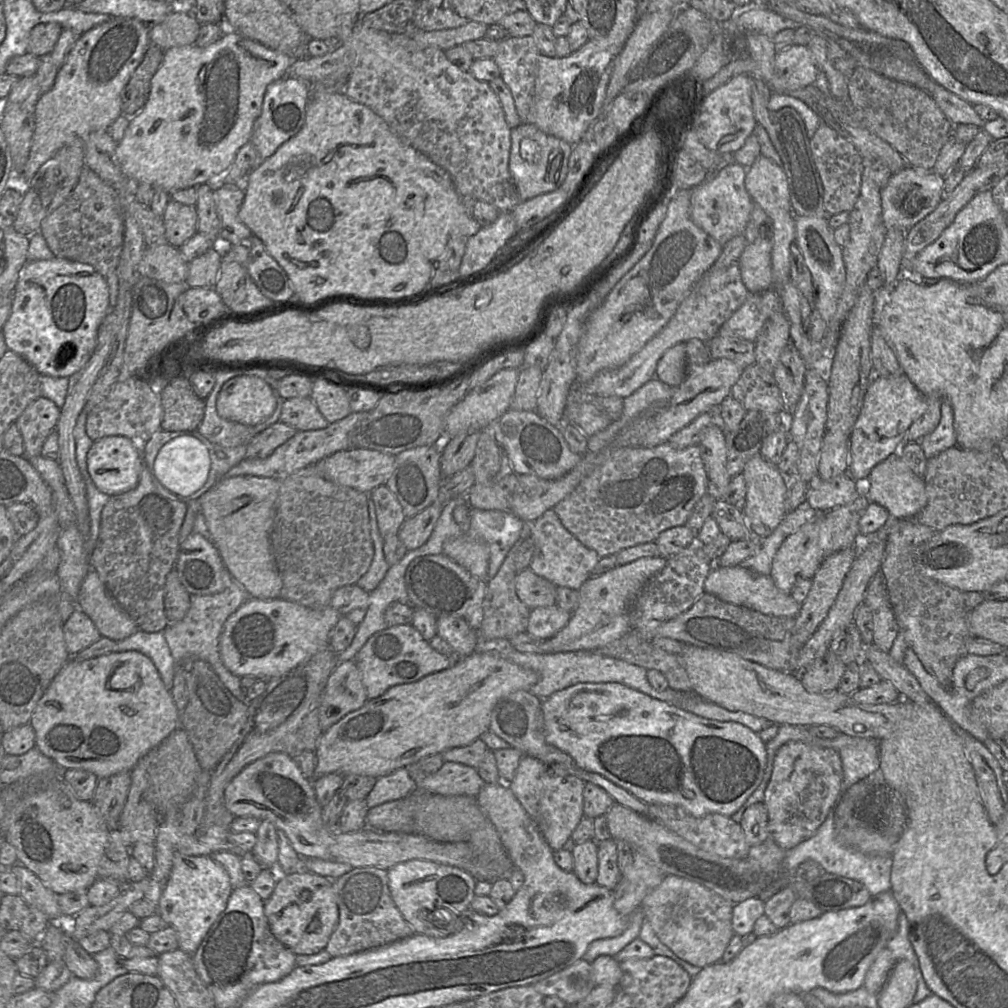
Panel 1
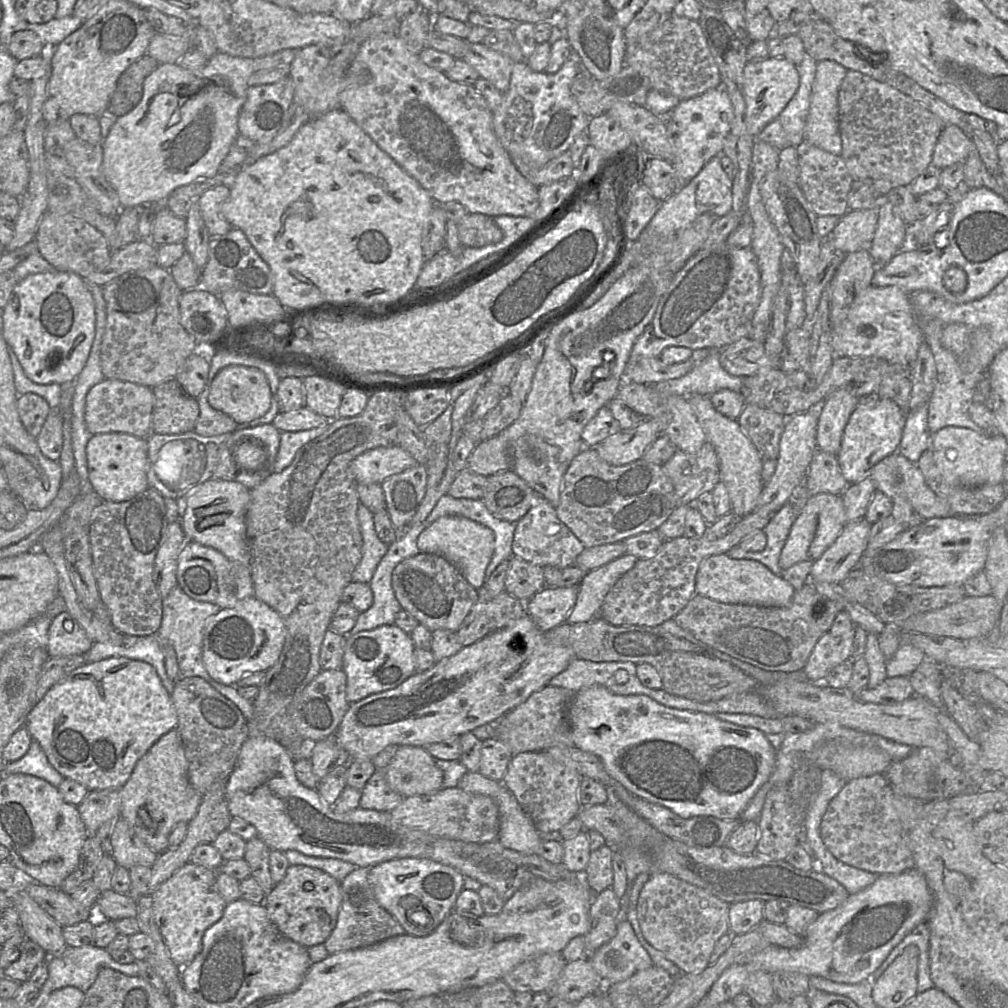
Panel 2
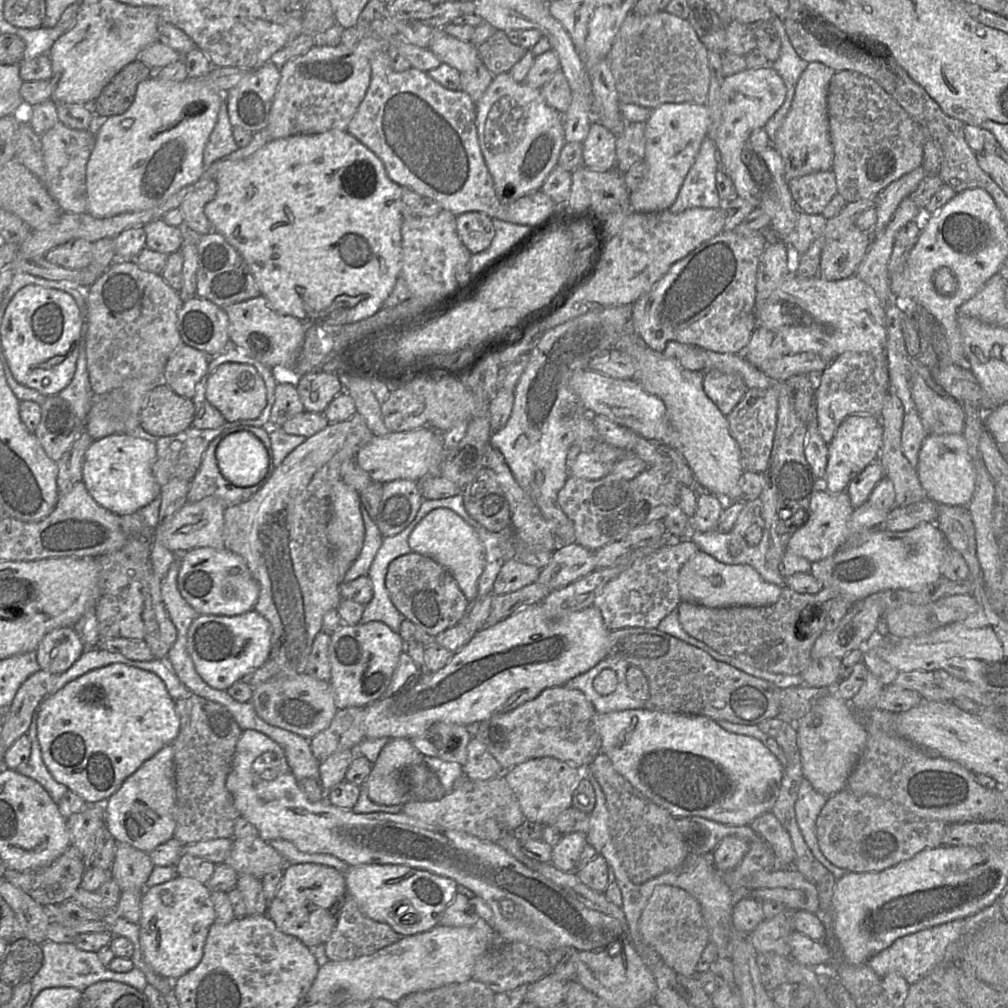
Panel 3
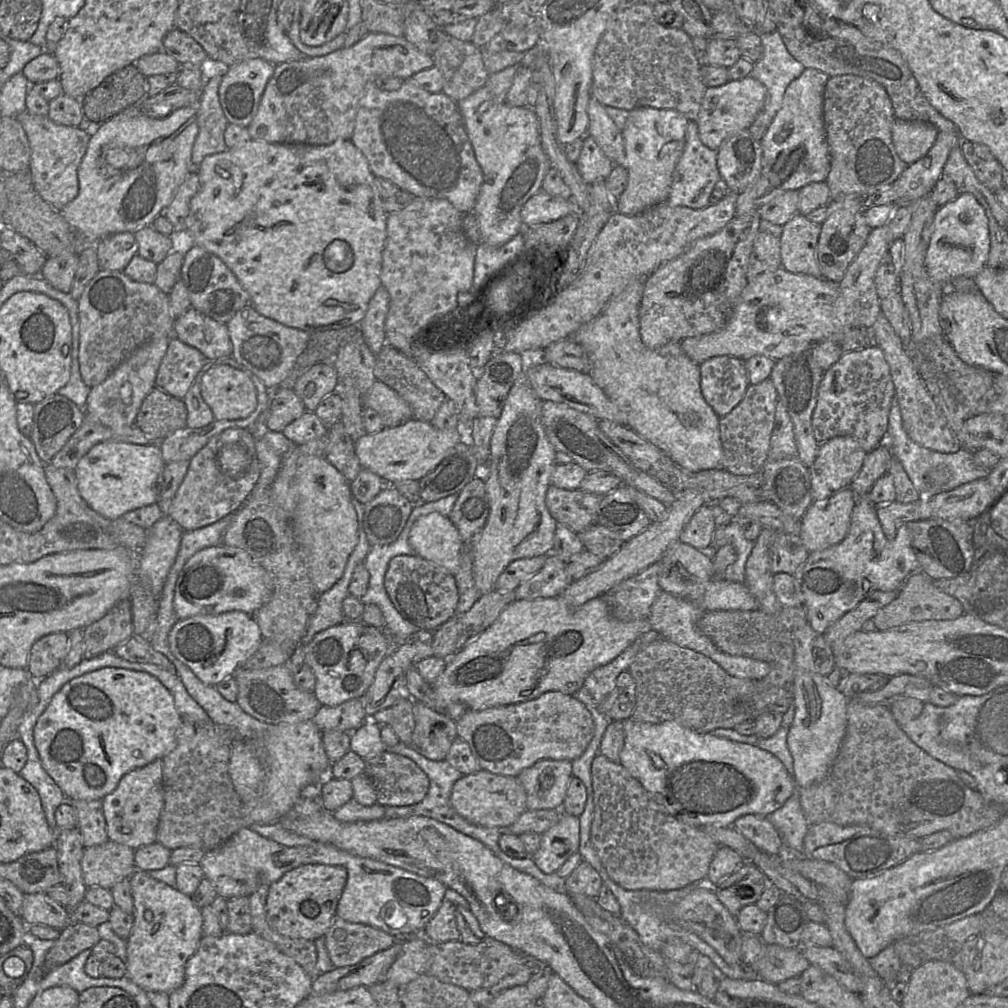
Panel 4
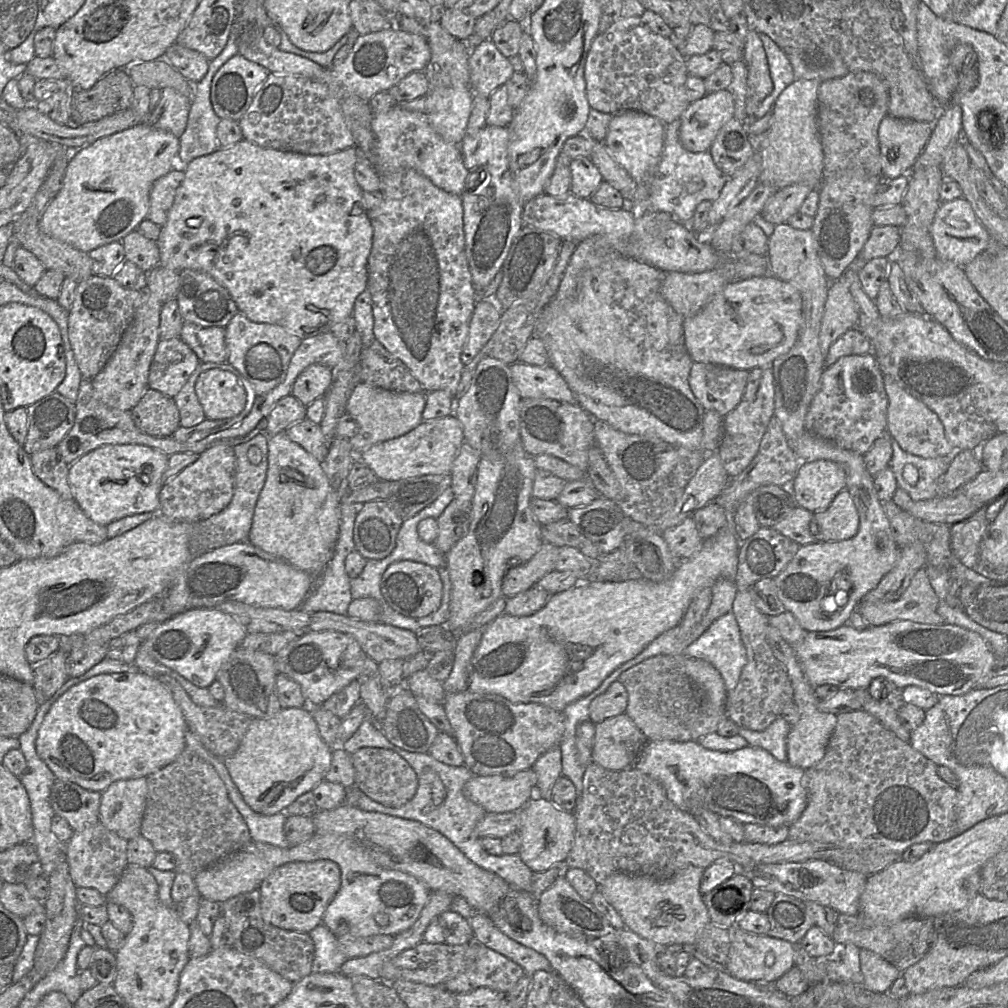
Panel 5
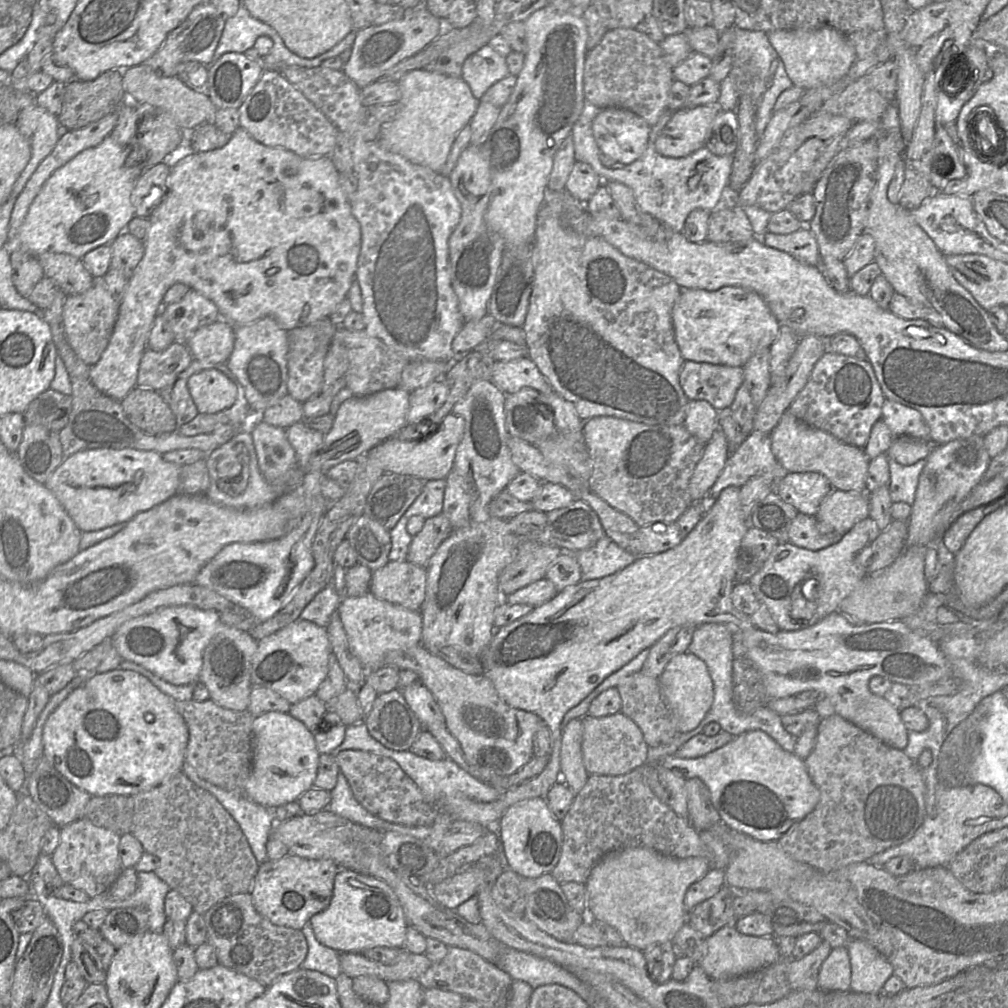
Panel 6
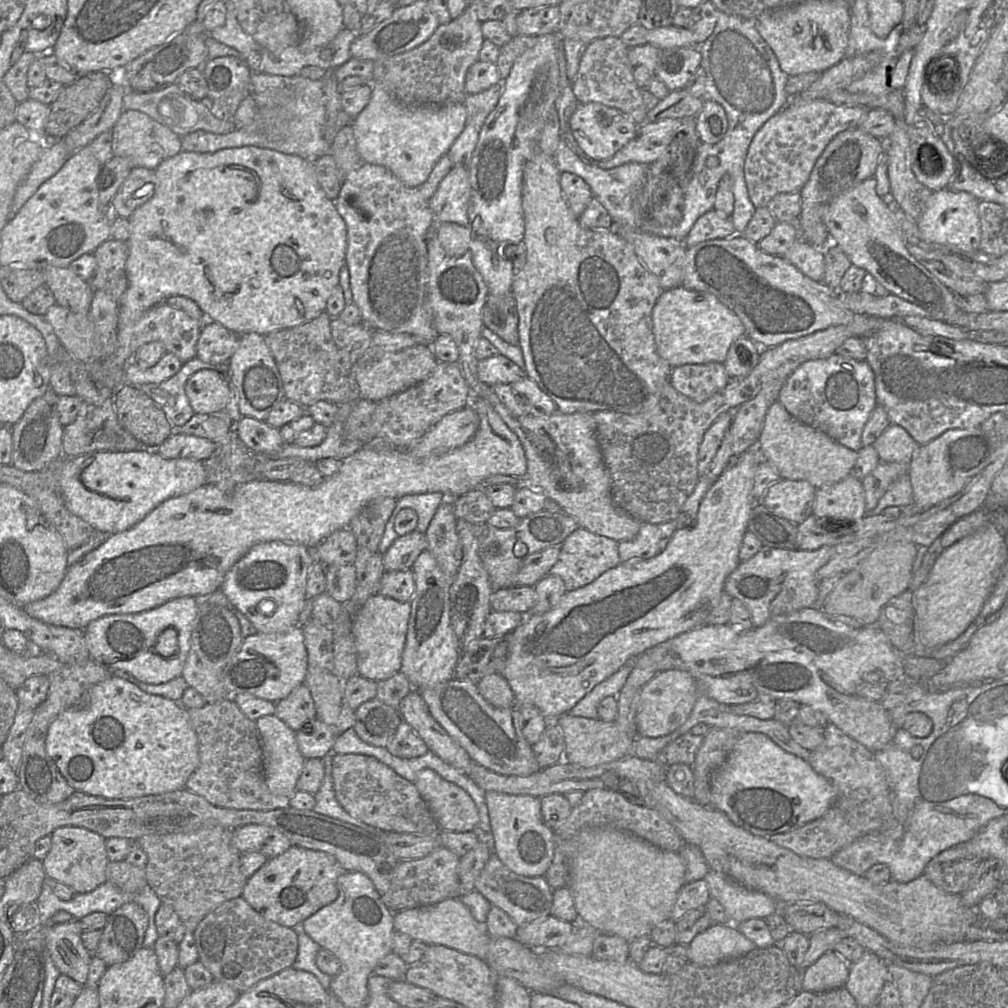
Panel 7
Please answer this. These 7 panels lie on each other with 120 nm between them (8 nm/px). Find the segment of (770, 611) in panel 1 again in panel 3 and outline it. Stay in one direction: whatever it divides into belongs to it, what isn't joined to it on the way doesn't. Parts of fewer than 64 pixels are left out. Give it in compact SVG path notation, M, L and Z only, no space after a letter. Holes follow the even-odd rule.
M700 550L681 567L678 586L683 602L711 608L769 606L778 601L784 587L767 582L751 565L725 564Z

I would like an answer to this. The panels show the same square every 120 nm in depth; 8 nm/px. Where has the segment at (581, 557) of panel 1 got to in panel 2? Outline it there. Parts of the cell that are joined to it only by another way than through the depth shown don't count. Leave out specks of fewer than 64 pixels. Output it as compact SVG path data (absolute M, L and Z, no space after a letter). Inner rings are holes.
M540 500L515 523L512 556L536 566L553 566L564 569L574 566L576 558L586 547L559 520L556 510L546 501Z

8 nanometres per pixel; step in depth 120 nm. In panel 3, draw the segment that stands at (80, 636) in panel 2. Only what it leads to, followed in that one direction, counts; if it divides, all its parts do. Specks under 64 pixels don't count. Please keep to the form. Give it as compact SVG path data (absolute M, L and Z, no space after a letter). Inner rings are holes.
M59 627L46 633L36 648L40 669L59 675L85 652L74 627Z

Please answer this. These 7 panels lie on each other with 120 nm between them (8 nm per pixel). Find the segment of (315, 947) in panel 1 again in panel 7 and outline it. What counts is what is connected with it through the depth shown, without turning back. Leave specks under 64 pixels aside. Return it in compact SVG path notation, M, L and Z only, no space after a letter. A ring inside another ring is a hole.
M291 846L282 854L269 858L247 879L241 897L264 918L286 927L293 927L337 899L337 881L345 872L336 858L326 852Z

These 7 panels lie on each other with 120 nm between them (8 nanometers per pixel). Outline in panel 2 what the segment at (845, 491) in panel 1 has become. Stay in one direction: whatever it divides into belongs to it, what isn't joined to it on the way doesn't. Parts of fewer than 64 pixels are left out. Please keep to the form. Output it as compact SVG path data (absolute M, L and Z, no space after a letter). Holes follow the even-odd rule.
M817 449L805 478L808 494L842 495L850 484L844 479L835 455Z

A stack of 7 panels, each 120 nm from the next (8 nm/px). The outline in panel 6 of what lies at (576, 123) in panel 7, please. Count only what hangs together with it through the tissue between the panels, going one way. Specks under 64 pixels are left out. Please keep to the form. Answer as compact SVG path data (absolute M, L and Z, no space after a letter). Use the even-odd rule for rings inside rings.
M603 108L592 122L593 135L600 152L628 165L645 152L651 126L630 110Z

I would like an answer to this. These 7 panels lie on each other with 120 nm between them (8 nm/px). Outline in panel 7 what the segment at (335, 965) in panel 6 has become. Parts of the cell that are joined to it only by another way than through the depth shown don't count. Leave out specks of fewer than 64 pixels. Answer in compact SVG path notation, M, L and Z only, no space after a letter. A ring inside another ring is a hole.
M298 923L291 928L298 937L298 954L292 968L312 973L326 991L331 990L330 983L333 976L322 972L316 964L317 953L322 947L305 932L303 923Z

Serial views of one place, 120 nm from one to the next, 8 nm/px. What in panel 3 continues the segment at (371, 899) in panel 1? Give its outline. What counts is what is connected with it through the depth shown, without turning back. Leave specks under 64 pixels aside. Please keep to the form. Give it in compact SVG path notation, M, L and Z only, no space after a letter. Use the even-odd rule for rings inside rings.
M347 894L340 910L335 928L325 943L325 952L330 960L353 959L369 955L396 942L401 937L388 924L375 921L365 916L359 909L355 899Z

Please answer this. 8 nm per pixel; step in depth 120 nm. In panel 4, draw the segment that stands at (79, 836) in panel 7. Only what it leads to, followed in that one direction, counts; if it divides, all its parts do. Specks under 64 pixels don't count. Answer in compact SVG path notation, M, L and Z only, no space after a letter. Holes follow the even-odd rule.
M107 840L104 843L85 846L81 860L83 881L87 887L112 887L137 869L134 849Z

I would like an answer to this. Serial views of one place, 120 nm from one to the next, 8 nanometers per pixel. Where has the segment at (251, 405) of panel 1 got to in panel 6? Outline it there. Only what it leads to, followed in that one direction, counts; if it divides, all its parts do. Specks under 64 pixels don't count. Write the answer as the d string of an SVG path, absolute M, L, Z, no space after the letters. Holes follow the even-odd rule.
M202 370L188 380L189 393L199 413L210 414L230 408L237 398L236 385L223 372Z

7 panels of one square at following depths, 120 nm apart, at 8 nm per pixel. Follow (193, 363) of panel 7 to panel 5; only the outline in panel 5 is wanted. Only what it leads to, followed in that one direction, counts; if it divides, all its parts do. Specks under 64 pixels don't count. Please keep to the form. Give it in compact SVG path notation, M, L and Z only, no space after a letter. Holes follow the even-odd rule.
M226 361L214 364L213 362L200 362L179 393L173 397L173 400L179 410L181 427L192 427L206 419L203 408L195 392L195 383L198 376L203 373L203 371L211 369L221 369L231 372L246 381L246 378Z

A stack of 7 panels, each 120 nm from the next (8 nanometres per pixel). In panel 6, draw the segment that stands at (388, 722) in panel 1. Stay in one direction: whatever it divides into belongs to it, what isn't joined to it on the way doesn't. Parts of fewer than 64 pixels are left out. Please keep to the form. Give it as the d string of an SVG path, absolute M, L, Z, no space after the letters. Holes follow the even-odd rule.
M730 486L725 489L723 489L719 496L717 497L716 501L713 503L712 506L710 506L707 511L704 513L703 517L701 520L697 523L697 525L682 539L682 541L675 547L659 553L655 555L650 555L650 556L641 556L641 557L636 557L635 561L628 565L627 567L611 574L605 577L602 577L600 579L593 579L593 580L588 580L588 581L580 581L579 583L569 586L563 590L561 590L556 596L554 596L552 599L546 601L545 603L533 607L533 609L525 616L505 625L502 626L501 628L498 628L495 630L494 635L487 645L487 647L484 649L482 652L480 659L481 663L483 666L483 675L486 676L493 684L497 694L499 697L507 703L509 706L517 708L517 709L522 709L525 711L529 711L532 713L535 713L538 715L543 722L547 725L550 733L551 733L551 738L552 738L552 747L553 747L553 742L556 739L561 739L562 735L562 730L561 730L561 722L564 717L564 715L574 706L579 704L585 697L587 697L606 677L608 677L610 674L614 673L615 671L619 670L621 667L623 667L625 664L627 664L630 660L632 660L636 655L638 655L641 651L644 649L649 649L657 640L659 640L669 629L674 628L676 626L684 625L684 624L692 624L695 625L696 627L704 624L704 623L722 623L726 624L729 627L734 627L734 625L739 626L739 627L754 627L750 622L749 622L749 616L738 612L732 603L732 598L731 598L731 593L733 586L735 584L735 577L736 577L736 570L737 570L737 555L740 547L740 543L750 527L749 522L744 518L742 509L740 506L740 488Z

